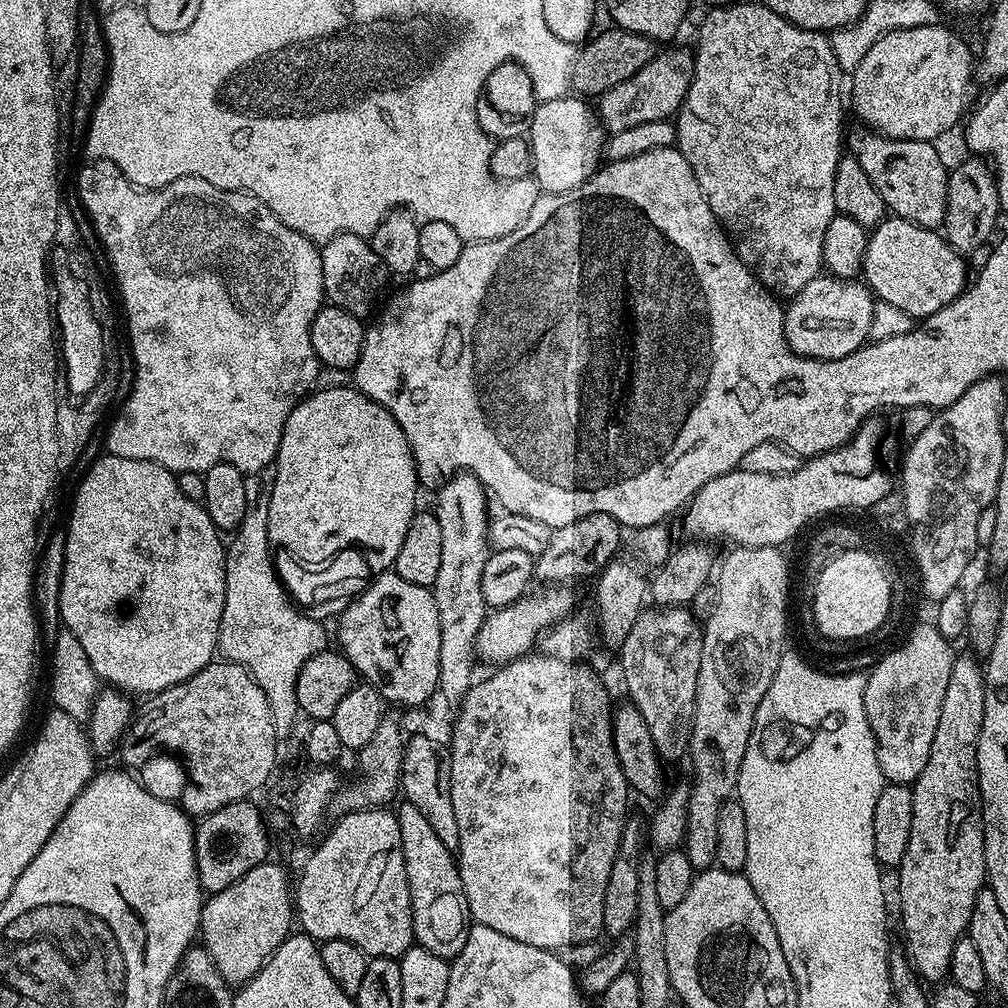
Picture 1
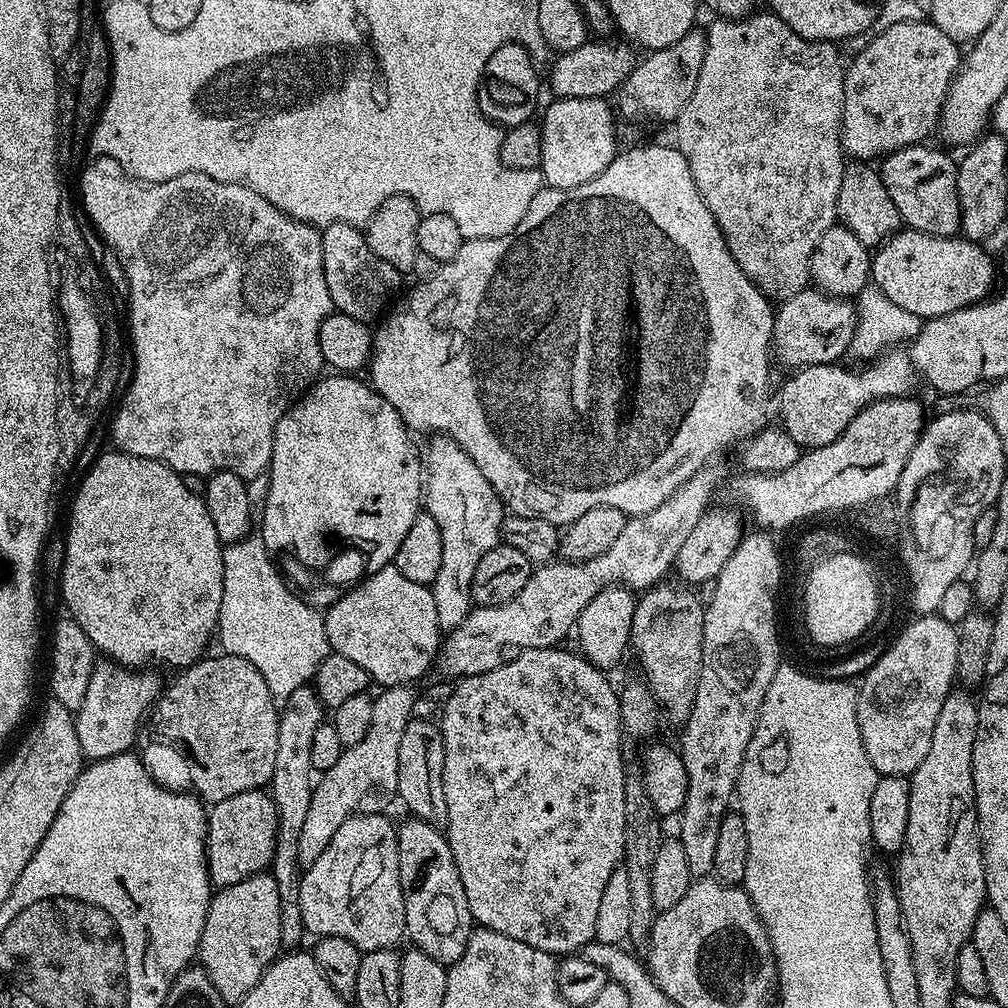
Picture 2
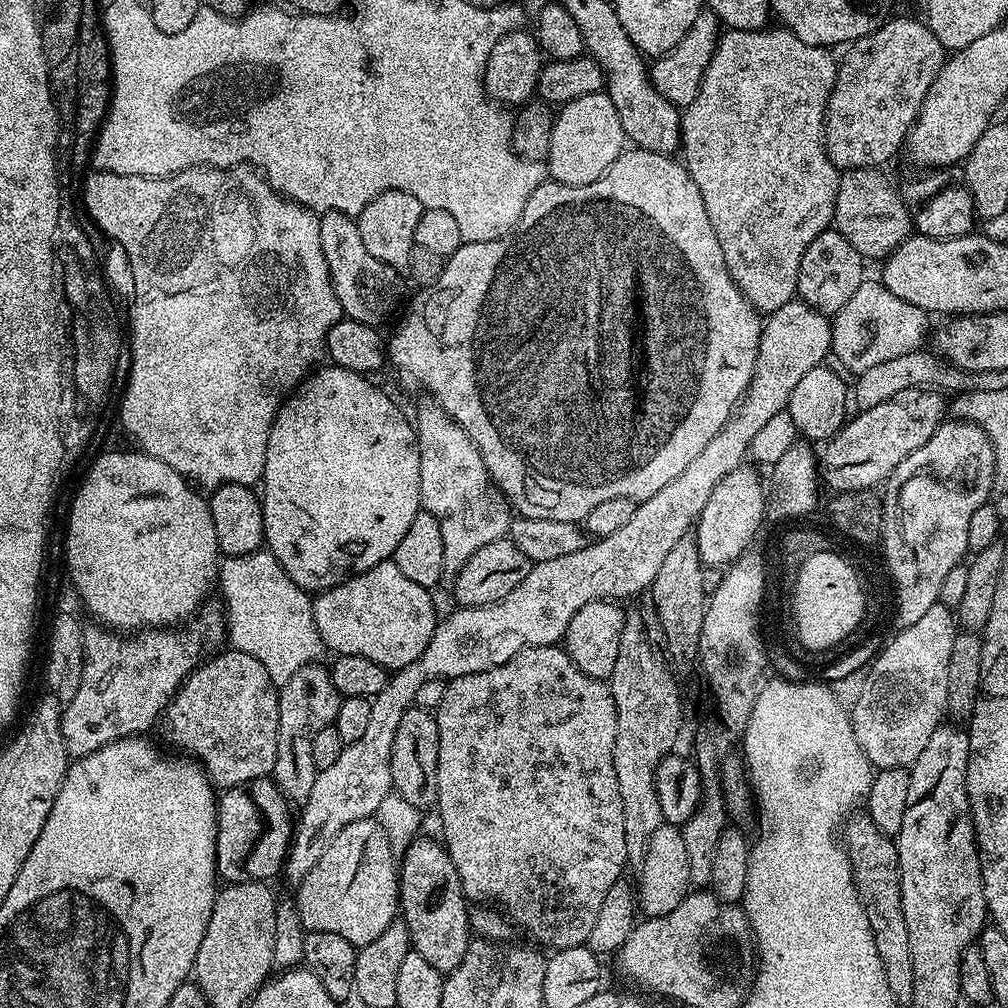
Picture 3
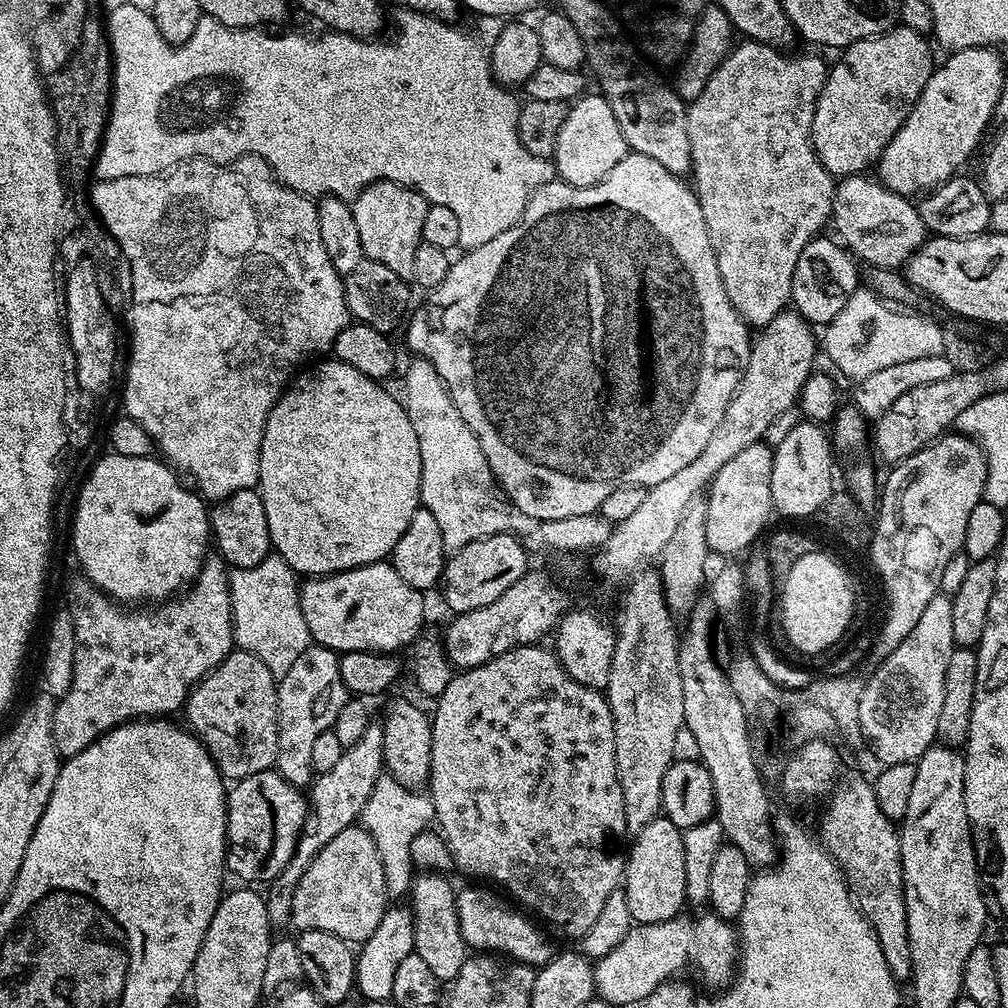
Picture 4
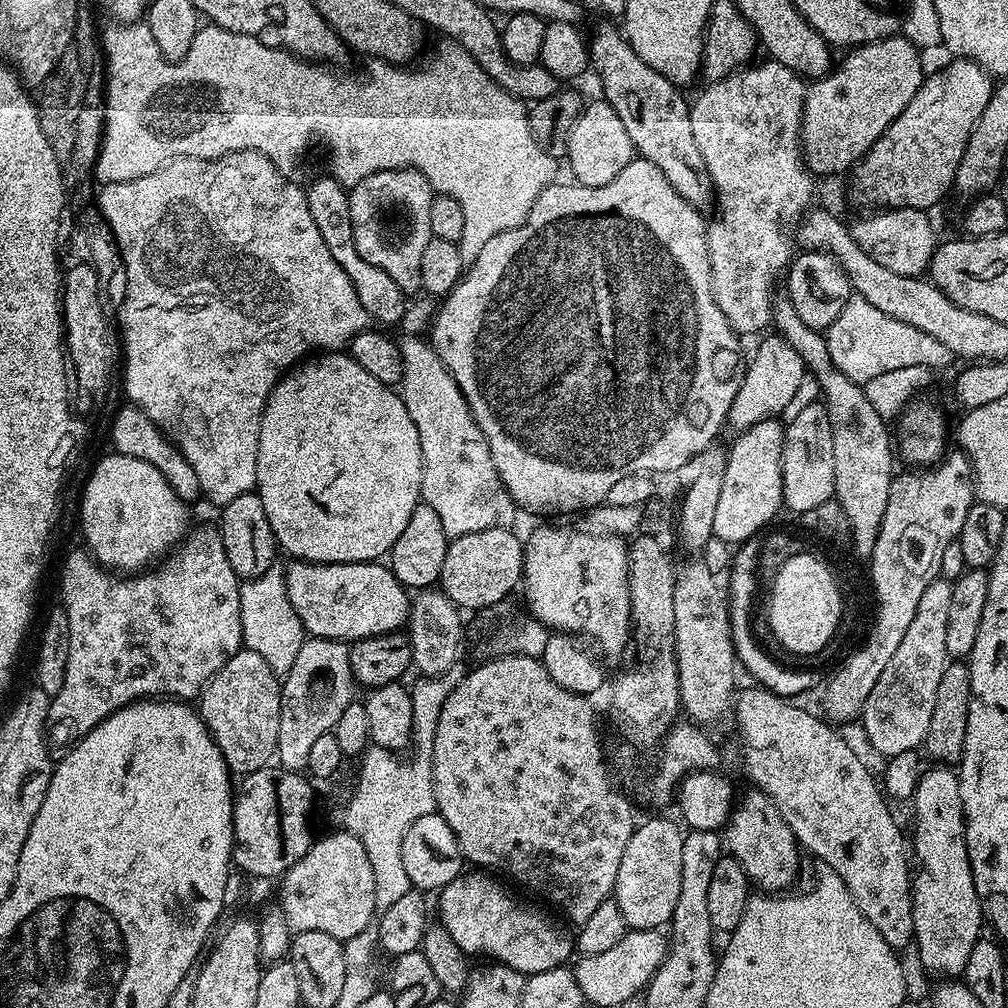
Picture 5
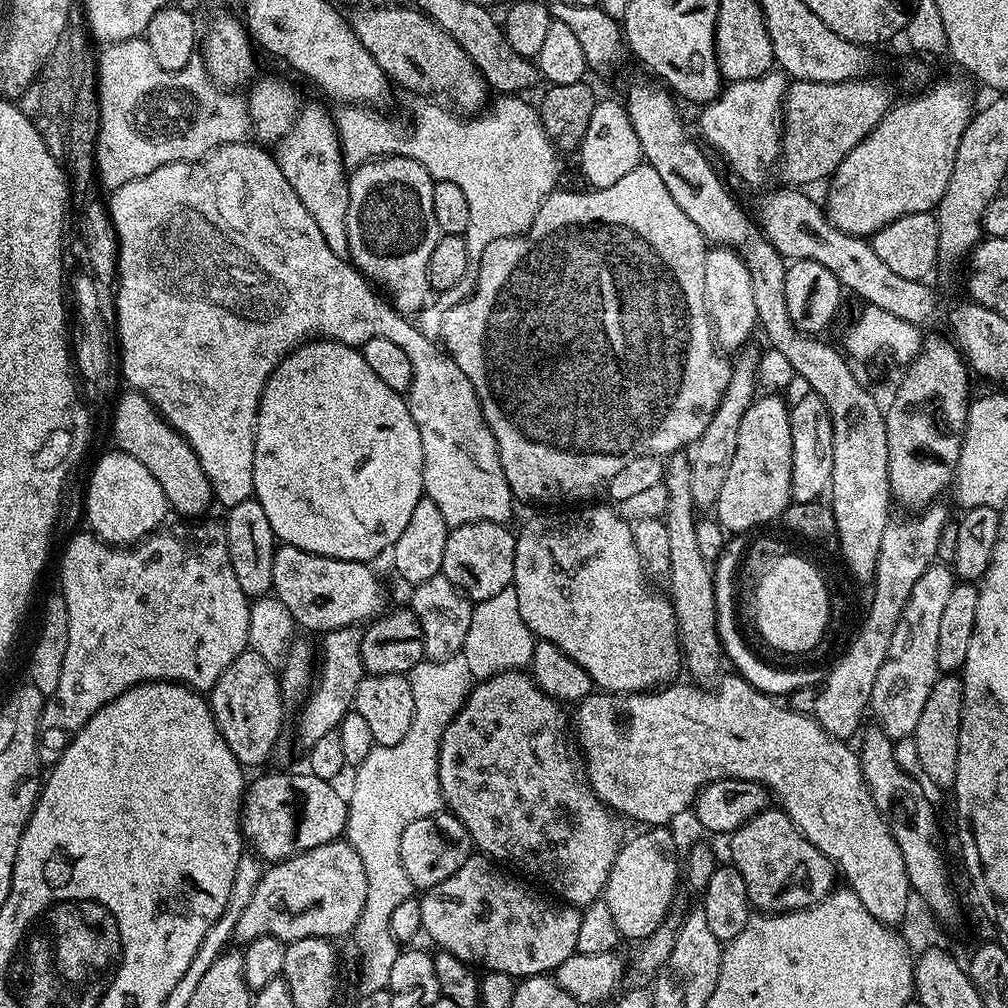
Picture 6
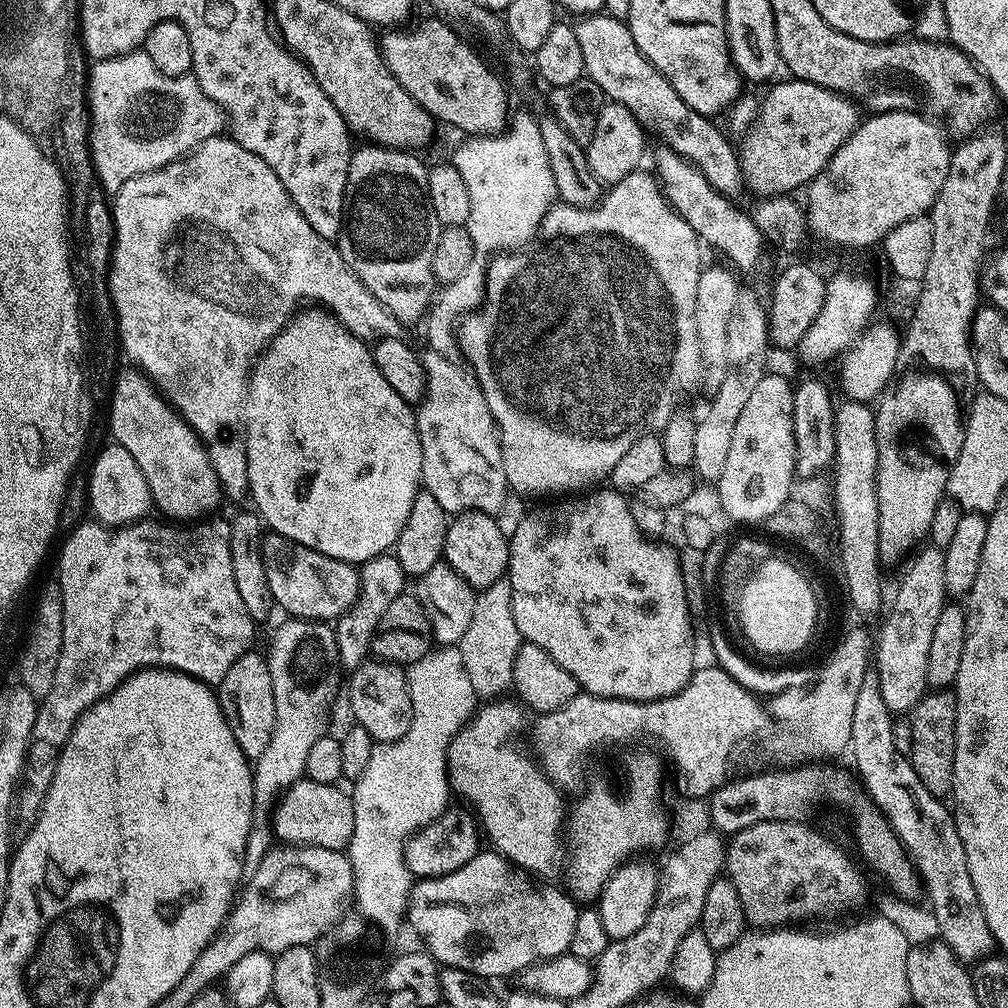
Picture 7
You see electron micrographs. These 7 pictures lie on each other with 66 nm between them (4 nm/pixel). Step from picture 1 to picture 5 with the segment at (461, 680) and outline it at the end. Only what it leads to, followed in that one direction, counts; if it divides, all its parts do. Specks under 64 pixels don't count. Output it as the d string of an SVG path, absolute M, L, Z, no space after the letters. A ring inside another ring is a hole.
M408 334L399 341L404 373L398 385L400 397L404 400L406 410L410 410L410 418L414 418L414 426L418 426L418 438L422 442L422 486L420 495L423 503L436 511L442 521L442 530L450 538L462 534L478 534L478 530L494 530L495 528L512 528L515 525L518 505L506 490L498 470L494 466L494 458L490 454L490 446L448 367L438 358L427 339L416 334Z

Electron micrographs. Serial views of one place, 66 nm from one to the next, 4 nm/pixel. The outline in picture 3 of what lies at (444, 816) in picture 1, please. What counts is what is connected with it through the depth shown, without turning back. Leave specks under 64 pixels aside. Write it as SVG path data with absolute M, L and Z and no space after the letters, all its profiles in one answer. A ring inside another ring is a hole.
M413 706L402 715L394 737L390 774L395 795L406 798L410 806L427 810L435 805L438 794L438 722L429 709Z

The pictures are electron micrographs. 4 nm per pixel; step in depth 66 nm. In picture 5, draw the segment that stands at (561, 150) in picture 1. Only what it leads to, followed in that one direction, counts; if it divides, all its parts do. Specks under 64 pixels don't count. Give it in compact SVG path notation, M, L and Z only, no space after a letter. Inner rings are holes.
M597 98L596 101L585 103L584 113L574 124L568 139L566 163L572 167L575 183L584 184L588 188L606 186L606 182L614 182L624 167L634 159L634 149L630 142L630 134L626 134L626 126L622 126L622 118L608 101Z

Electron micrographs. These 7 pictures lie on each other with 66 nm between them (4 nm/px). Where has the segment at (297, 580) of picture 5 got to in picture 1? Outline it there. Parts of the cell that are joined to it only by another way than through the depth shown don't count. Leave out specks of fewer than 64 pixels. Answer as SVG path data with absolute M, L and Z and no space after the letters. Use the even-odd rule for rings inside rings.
M385 570L385 572L382 573L381 576L376 577L363 592L351 597L351 599L343 605L343 608L344 613L340 616L340 629L336 632L337 638L340 639L338 648L339 651L344 653L344 657L356 667L357 673L359 673L367 683L371 684L372 687L380 693L381 700L387 702L389 705L404 704L400 706L403 706L405 709L427 705L429 703L427 700L430 699L431 696L435 697L437 695L440 686L438 670L440 669L440 647L442 646L440 627L438 626L438 606L432 596L431 588L414 586L414 582L406 582L406 578L402 578L396 571Z

